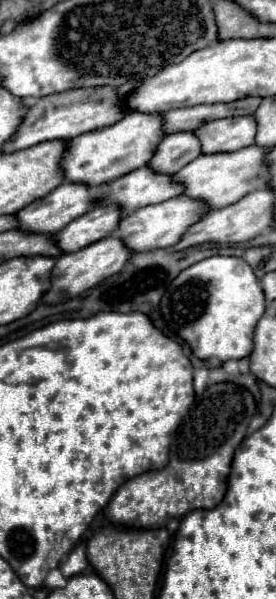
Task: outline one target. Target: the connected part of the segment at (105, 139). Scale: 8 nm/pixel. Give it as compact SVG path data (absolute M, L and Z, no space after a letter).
M129 113L115 125L105 129L97 129L93 133L83 133L69 141L69 147L61 159L61 167L65 171L65 181L85 183L89 187L97 187L109 183L133 169L147 165L157 151L157 145L165 137L165 129L161 129L161 113Z

